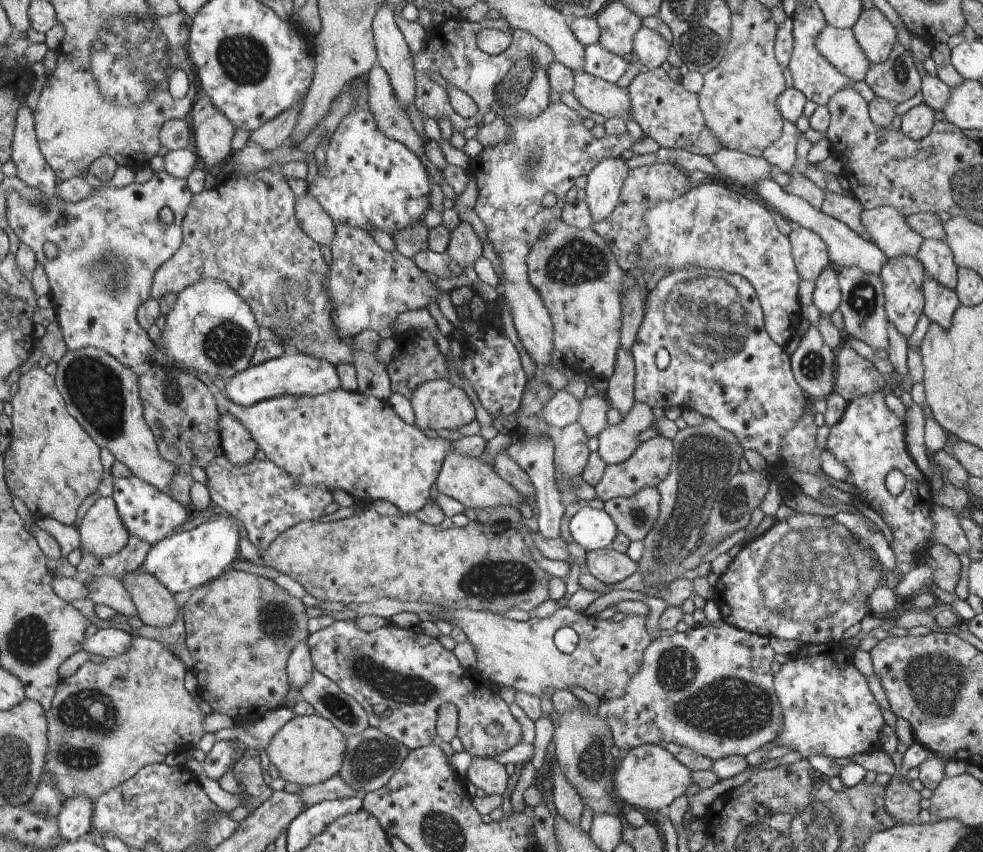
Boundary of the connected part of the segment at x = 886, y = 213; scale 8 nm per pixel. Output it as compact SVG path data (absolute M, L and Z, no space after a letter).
M888 205L864 209L861 221L872 241L888 257L918 254L923 238L914 232L900 210Z

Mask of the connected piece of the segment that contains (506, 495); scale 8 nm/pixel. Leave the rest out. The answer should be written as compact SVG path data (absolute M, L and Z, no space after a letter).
M452 450L447 452L441 472L437 476L436 488L440 494L450 496L458 500L466 508L488 508L496 506L510 506L520 510L520 504L525 502L532 508L534 515L538 514L536 502L529 502L526 495L517 492L513 487L490 463L486 463L478 456L466 456L465 453Z

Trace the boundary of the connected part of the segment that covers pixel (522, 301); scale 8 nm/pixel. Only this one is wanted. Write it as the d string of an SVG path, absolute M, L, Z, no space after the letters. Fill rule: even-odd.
M562 101L550 102L549 107L532 120L516 116L504 118L504 122L512 130L510 138L496 146L483 147L482 152L471 159L469 170L477 178L478 188L478 198L473 209L484 222L487 236L498 256L502 270L500 287L504 289L503 297L512 312L518 338L536 365L534 376L530 377L525 388L521 408L517 411L517 429L521 437L546 438L557 434L557 430L545 420L545 408L552 400L552 390L544 390L546 384L538 374L542 374L542 368L550 362L553 320L546 305L540 300L537 288L530 284L529 251L547 228L553 226L553 221L561 218L566 194L574 186L576 178L588 175L602 159L620 157L637 140L628 131L620 136L595 138L590 130L584 128L578 111ZM547 193L555 194L555 206L546 207L543 204Z

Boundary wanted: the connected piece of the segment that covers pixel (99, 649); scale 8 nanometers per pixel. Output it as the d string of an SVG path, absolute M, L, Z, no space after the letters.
M118 627L101 628L93 636L86 638L82 649L88 654L98 654L108 659L118 658L122 654L128 654L128 648L132 646L134 639L126 630Z

